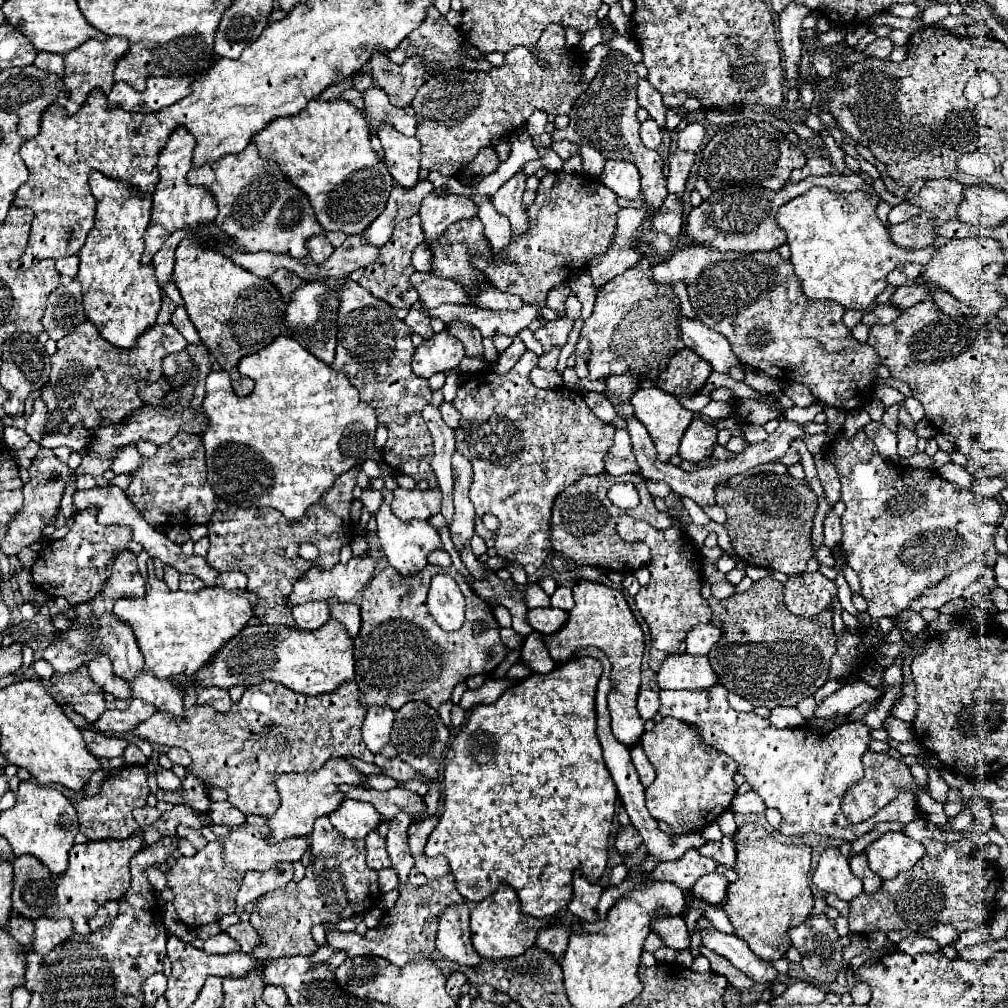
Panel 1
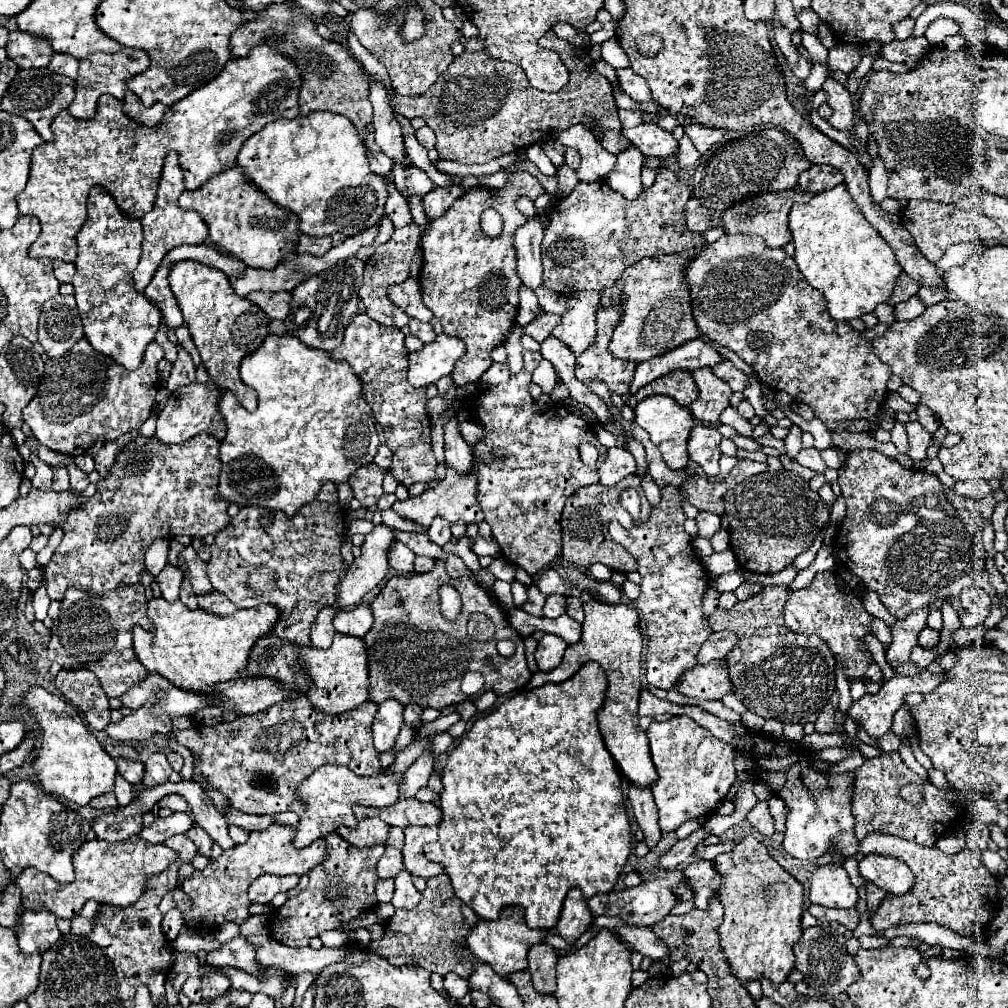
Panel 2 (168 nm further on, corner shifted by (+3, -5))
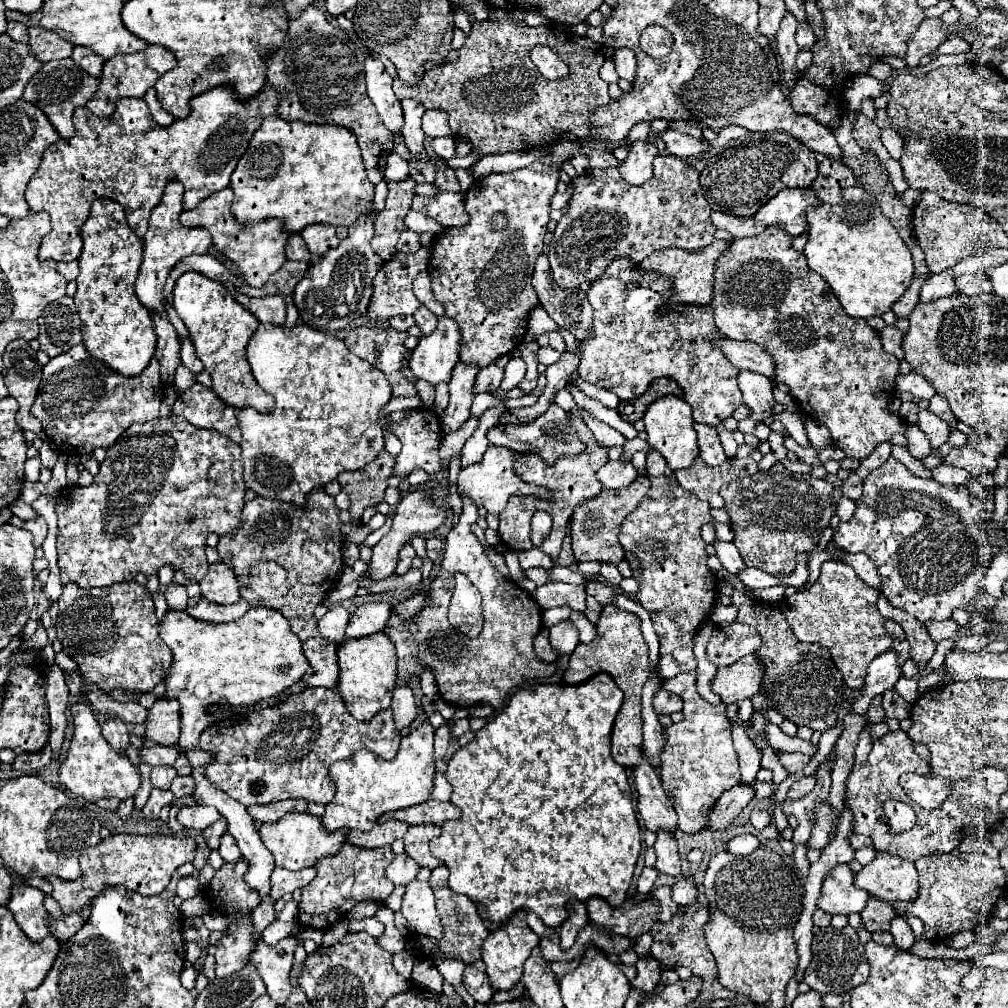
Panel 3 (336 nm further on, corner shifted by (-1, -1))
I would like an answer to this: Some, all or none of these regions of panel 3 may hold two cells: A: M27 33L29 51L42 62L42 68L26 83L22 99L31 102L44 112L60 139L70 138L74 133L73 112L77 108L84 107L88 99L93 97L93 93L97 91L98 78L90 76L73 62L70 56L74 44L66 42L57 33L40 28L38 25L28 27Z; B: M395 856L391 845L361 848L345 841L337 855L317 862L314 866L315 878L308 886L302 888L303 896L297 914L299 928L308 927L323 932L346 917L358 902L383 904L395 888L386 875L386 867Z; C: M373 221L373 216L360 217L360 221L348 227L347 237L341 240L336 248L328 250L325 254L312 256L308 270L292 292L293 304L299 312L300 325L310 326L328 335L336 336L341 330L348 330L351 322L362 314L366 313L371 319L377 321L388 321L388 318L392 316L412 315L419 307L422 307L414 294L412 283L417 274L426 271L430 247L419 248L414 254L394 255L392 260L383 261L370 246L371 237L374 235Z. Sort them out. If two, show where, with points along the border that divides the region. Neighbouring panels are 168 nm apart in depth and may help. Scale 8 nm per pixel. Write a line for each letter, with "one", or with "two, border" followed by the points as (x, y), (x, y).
A: two, border (69, 58), (62, 57), (42, 63)
B: one
C: two, border (384, 261), (373, 276), (372, 293), (366, 313)

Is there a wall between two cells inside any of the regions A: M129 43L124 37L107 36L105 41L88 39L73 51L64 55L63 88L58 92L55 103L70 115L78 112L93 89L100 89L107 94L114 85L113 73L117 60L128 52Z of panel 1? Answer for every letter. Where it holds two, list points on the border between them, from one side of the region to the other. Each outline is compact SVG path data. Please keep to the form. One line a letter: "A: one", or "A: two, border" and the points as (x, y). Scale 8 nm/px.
A: one

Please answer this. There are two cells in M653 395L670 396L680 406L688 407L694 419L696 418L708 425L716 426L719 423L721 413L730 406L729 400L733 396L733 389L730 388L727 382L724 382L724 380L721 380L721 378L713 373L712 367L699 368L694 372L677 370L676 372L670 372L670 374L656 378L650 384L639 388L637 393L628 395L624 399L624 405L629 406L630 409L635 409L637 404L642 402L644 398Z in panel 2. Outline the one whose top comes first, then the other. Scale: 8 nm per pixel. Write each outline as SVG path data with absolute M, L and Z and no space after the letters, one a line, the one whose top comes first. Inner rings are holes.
M712 367L699 368L691 372L691 377L699 389L696 400L690 402L688 407L691 415L694 419L716 426L721 413L730 406L733 389L713 373Z
M677 370L656 378L650 384L639 388L637 393L628 395L624 399L624 405L629 406L630 409L635 409L637 404L642 402L644 398L653 395L665 395L676 400L680 406L689 407L690 402L696 400L698 394L699 389L697 389L695 381L691 377L691 372Z

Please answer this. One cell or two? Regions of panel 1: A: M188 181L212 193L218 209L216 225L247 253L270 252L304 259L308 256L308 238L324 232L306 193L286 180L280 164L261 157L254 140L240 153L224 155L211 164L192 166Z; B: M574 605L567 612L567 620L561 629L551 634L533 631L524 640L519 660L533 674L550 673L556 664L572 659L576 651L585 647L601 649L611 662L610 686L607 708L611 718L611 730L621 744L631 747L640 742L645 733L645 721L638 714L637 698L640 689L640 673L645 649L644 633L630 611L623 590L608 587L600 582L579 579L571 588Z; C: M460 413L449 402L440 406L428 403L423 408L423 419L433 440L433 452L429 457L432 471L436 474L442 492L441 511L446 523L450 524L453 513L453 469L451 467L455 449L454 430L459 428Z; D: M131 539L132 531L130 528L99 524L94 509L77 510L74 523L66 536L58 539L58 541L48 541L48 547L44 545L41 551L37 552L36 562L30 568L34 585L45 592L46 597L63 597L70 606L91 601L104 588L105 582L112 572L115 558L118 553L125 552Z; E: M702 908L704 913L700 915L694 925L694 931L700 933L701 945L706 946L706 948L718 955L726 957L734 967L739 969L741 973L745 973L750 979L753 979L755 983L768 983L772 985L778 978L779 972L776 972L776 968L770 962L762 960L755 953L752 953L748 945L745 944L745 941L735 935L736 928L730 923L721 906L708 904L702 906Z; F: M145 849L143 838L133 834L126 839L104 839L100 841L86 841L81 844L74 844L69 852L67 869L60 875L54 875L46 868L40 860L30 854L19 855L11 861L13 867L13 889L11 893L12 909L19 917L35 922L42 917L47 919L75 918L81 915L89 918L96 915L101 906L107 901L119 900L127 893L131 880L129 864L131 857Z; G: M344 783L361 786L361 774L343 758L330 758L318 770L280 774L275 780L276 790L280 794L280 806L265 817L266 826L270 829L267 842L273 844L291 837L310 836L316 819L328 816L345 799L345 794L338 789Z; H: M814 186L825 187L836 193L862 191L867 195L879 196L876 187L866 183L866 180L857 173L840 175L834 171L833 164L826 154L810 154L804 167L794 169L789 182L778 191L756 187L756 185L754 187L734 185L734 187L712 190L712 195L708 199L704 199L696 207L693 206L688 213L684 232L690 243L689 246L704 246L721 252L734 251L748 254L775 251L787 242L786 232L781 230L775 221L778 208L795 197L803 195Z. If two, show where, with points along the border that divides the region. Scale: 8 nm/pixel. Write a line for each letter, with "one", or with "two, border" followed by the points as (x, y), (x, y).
A: one
B: two, border (543, 634), (543, 643), (549, 655), (557, 663)
C: two, border (439, 406), (441, 418), (453, 430)
D: one
E: two, border (703, 914), (721, 932), (734, 934)
F: one
G: one
H: two, border (834, 171), (822, 175), (811, 174), (799, 181), (788, 182)

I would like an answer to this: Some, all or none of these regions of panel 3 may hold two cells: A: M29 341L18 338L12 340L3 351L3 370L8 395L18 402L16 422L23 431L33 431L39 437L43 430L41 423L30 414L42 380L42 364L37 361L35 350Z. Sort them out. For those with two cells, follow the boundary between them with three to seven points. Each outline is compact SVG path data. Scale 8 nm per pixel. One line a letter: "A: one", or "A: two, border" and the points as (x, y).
A: one

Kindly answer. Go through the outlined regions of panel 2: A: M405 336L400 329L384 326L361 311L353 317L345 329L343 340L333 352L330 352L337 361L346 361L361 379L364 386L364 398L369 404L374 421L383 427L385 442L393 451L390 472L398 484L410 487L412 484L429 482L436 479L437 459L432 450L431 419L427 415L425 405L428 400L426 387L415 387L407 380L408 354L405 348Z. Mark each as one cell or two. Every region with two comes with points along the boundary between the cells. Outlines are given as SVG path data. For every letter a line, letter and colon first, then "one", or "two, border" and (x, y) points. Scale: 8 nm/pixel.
A: one

